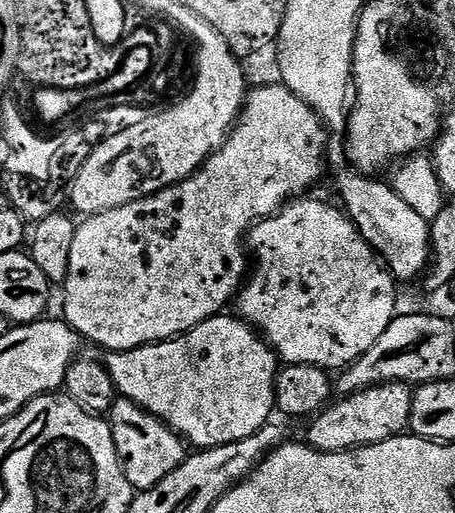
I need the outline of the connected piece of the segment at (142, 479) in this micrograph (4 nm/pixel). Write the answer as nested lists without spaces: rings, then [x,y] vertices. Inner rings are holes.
[[[121,397],[115,399],[114,407],[108,413],[108,422],[112,429],[116,453],[122,462],[122,472],[124,477],[128,477],[135,492],[152,489],[186,459],[188,454],[186,440],[166,423],[161,423],[158,418],[147,413],[143,407],[136,406],[132,401]]]

